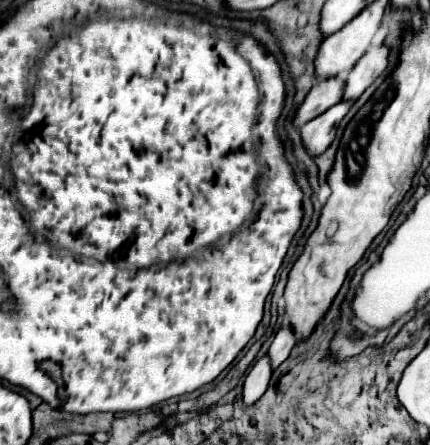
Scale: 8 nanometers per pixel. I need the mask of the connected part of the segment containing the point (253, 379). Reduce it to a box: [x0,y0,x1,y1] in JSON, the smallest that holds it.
[242,356,272,406]

